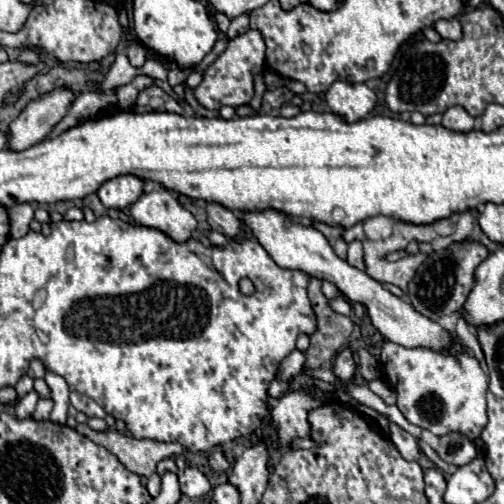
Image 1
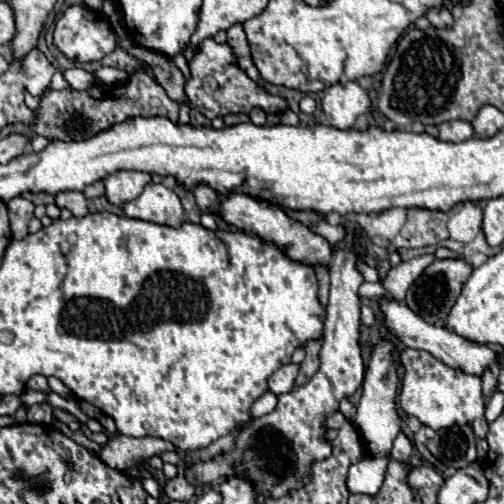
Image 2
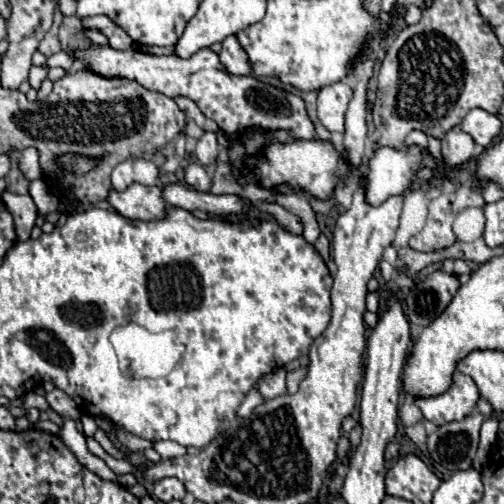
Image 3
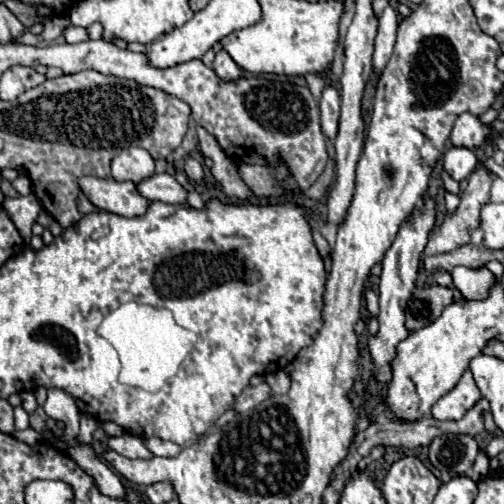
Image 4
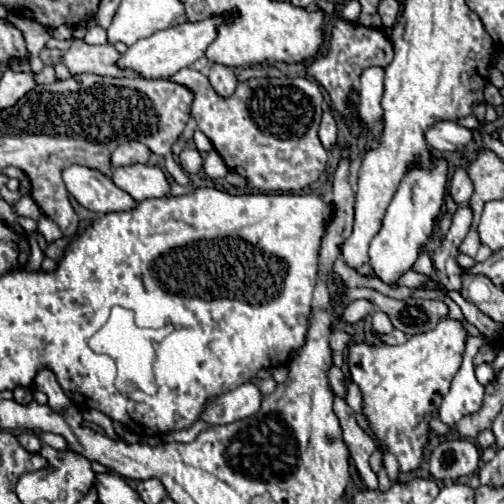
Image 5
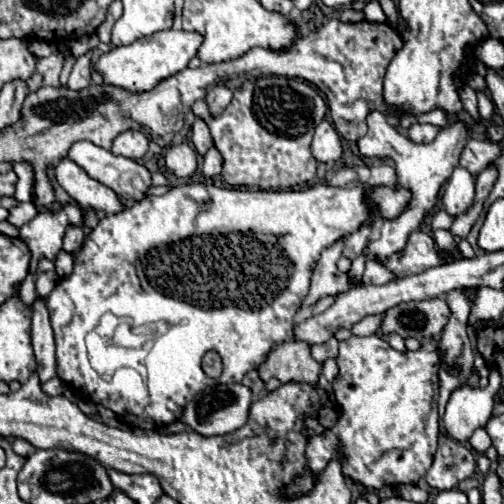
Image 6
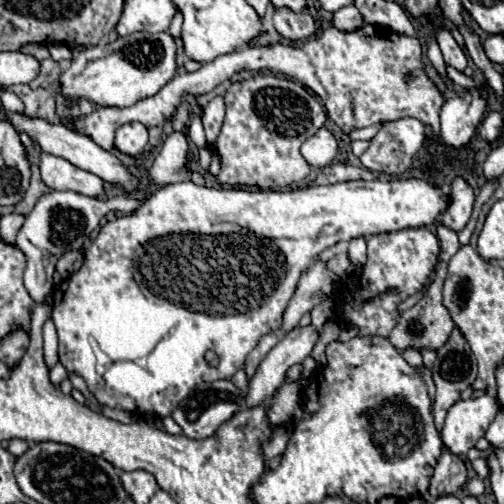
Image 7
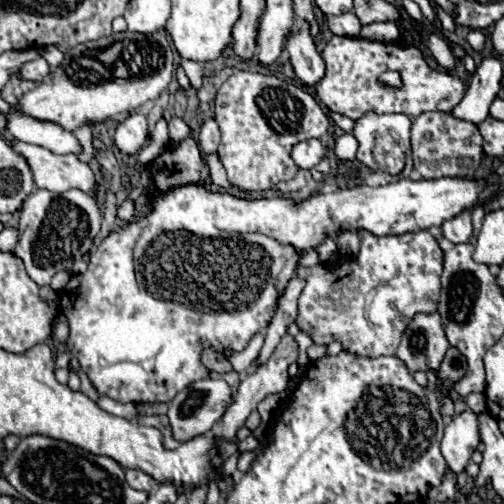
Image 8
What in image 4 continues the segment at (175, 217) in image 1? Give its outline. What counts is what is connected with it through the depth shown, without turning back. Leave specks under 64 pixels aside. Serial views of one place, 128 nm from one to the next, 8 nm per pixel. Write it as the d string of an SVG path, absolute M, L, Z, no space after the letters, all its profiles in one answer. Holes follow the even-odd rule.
M112 178L80 180L84 196L98 208L120 216L142 216L150 202L136 190L134 182L116 182Z

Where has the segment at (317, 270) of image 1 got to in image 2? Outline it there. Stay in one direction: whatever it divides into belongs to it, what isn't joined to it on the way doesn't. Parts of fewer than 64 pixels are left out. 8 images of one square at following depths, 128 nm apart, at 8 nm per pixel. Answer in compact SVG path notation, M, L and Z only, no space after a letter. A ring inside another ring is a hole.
M230 194L230 196L220 196L220 206L218 206L218 214L222 216L224 222L250 232L270 244L274 244L276 248L284 250L284 254L294 260L294 262L302 262L306 266L330 266L330 256L332 256L332 246L328 244L328 240L324 240L320 234L312 232L306 224L302 224L296 218L290 218L282 208L278 208L276 204L270 204L266 200L258 200L246 194ZM384 296L378 304L380 304L380 312L384 314L384 324L386 324L388 332L398 342L402 342L406 348L426 350L434 358L438 358L444 364L448 364L450 368L458 368L458 370L472 372L472 374L478 374L478 376L482 376L484 368L488 368L492 364L492 360L496 360L496 352L488 350L486 346L480 346L476 342L470 342L470 340L458 336L456 332L448 330L446 326L434 326L434 324L426 322L422 316L418 316L416 312L412 312L406 304L402 304L402 302L398 302L398 300L390 298L390 296Z

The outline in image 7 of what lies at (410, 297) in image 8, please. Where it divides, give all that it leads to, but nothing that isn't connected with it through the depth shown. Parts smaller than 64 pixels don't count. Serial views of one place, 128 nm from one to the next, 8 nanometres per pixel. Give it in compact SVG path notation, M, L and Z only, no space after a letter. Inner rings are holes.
M406 228L390 234L378 234L368 238L368 262L362 268L360 280L354 284L354 304L344 306L344 320L356 324L364 334L366 324L374 324L370 332L376 332L380 336L388 336L388 332L396 326L398 312L396 306L410 294L418 292L430 270L434 268L440 254L440 242L428 228ZM394 288L394 292L390 292Z

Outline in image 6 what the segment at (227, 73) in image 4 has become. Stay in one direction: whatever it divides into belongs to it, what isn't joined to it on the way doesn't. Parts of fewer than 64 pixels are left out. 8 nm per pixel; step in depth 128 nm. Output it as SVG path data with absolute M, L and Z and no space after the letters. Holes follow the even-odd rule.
M224 84L214 86L212 92L208 92L208 96L206 96L206 102L208 102L210 112L212 112L214 116L218 116L218 114L230 104L230 100L232 100L232 90L226 88Z

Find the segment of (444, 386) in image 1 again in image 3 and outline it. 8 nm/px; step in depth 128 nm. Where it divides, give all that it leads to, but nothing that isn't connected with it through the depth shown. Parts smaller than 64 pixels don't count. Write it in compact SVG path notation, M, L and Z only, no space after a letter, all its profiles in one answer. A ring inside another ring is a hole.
M454 372L452 384L444 394L430 398L414 398L414 404L422 410L424 418L436 426L462 420L476 410L476 402L480 398L478 386L466 374Z

